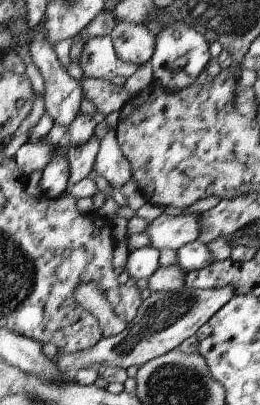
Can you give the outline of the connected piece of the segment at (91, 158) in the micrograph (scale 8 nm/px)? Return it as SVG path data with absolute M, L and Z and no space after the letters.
M92 136L84 146L80 148L72 148L68 146L68 184L76 184L80 180L84 180L88 176L88 172L94 168L96 162L96 154L100 150L100 140L96 140L96 136Z

